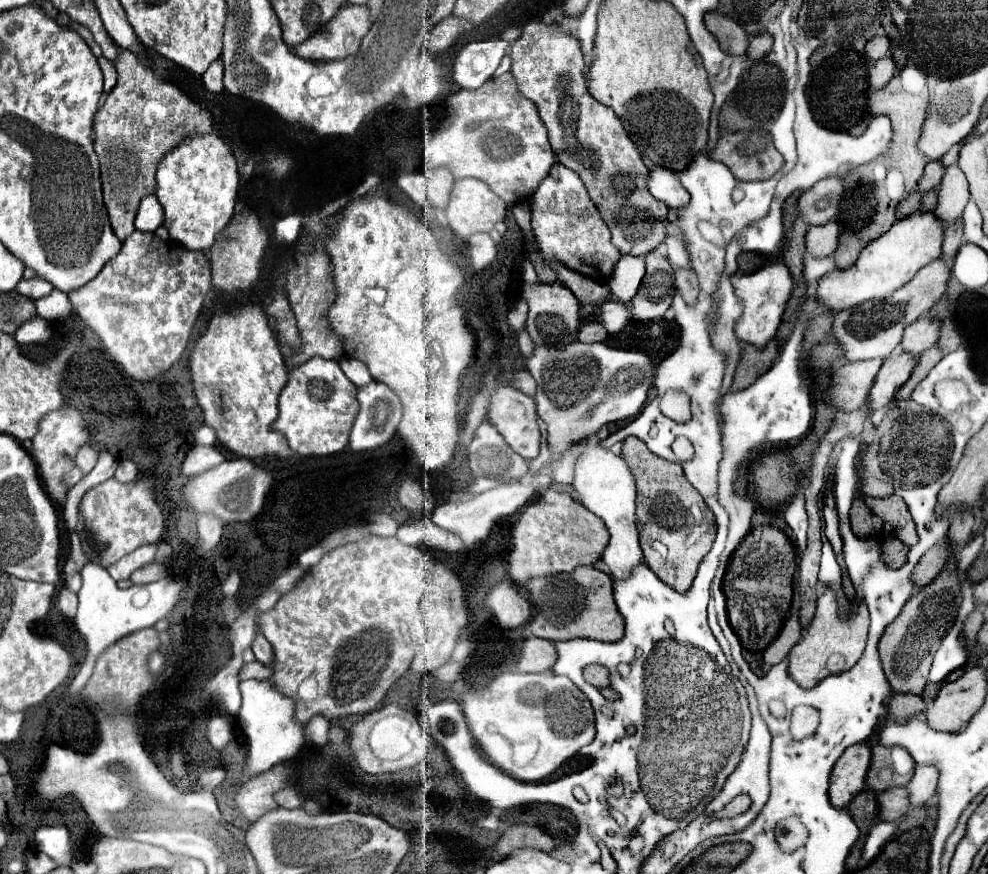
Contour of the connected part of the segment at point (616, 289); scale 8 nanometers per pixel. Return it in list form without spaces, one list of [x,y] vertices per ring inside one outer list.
[[[622,255],[608,279],[608,287],[618,301],[630,305],[640,287],[642,277],[644,277],[644,257]]]

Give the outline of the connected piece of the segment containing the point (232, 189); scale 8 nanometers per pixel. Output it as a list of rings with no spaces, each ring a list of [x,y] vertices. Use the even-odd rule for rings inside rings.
[[[194,133],[178,147],[170,149],[156,171],[154,191],[160,205],[164,207],[164,227],[168,229],[170,239],[190,251],[208,249],[208,245],[212,245],[216,239],[216,233],[220,233],[220,229],[224,229],[224,225],[228,225],[232,219],[238,181],[240,175],[236,157],[232,155],[228,143],[216,133]],[[208,165],[216,165],[216,173],[206,173]]]

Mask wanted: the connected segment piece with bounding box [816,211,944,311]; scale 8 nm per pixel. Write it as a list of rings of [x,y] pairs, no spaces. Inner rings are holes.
[[[916,211],[916,213],[900,219],[898,223],[894,223],[892,229],[888,233],[884,233],[882,237],[870,241],[868,247],[864,247],[858,261],[850,269],[836,269],[836,271],[824,275],[820,279],[818,291],[816,291],[818,301],[826,303],[830,307],[830,311],[842,311],[842,309],[854,307],[854,305],[870,301],[870,299],[888,297],[890,293],[894,293],[896,289],[906,285],[924,265],[928,265],[930,261],[934,261],[942,255],[942,239],[944,239],[944,223],[932,211]]]

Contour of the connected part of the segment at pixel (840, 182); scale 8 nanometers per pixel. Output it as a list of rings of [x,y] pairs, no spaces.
[[[840,175],[818,181],[812,189],[804,191],[798,209],[810,225],[824,225],[840,211],[840,203],[846,197],[846,183]]]

